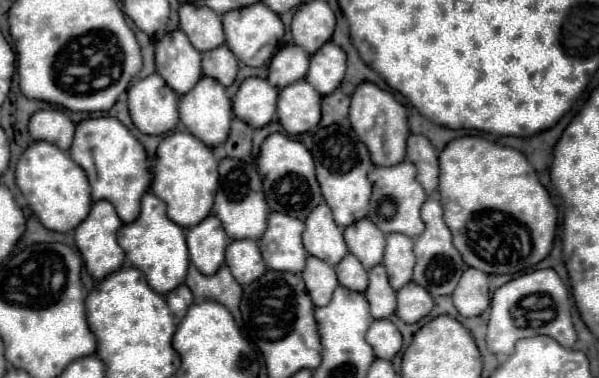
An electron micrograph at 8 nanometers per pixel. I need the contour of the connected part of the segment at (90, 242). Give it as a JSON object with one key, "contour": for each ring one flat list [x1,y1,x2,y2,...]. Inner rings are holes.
{"contour":[[99,200,99,202,93,202,89,216,75,230,75,246,79,248,79,252,85,260,87,274,93,276,95,280,103,280,107,274,113,274,115,270,119,270,123,266,125,254,123,254,123,248,117,244,117,230,121,224,123,222,117,216,111,202]]}

